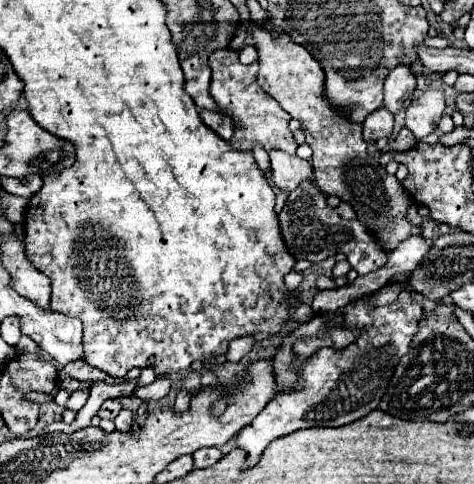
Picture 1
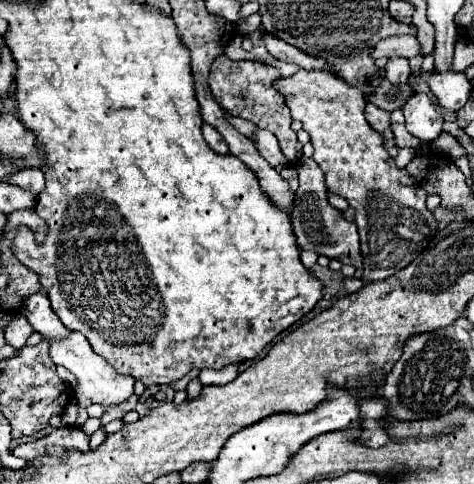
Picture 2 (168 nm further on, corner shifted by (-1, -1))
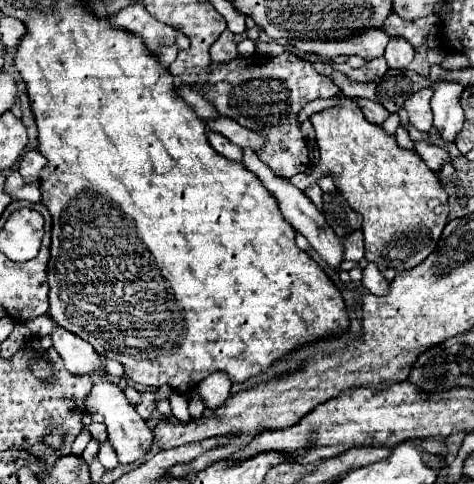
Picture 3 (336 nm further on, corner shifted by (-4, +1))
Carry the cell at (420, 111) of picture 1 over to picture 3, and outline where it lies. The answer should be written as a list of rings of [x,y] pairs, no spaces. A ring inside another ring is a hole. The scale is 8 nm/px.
[[[423,87],[405,101],[409,121],[419,131],[431,131],[431,127],[433,127],[433,111],[431,111],[431,105],[429,105],[431,95],[433,95],[433,89]]]

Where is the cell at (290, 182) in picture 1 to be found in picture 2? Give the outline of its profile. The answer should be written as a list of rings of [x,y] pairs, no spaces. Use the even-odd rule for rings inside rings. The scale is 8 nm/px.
[[[256,129],[254,131],[254,137],[252,137],[252,143],[254,147],[258,149],[258,153],[276,169],[276,171],[282,171],[286,169],[288,161],[284,159],[284,155],[280,153],[280,147],[278,147],[278,139],[270,133],[270,131],[264,131],[264,129]]]

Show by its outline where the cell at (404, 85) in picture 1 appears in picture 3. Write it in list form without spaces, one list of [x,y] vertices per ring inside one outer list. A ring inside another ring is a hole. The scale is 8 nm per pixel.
[[[395,37],[385,49],[385,59],[391,69],[405,69],[413,61],[411,43],[403,37]]]

